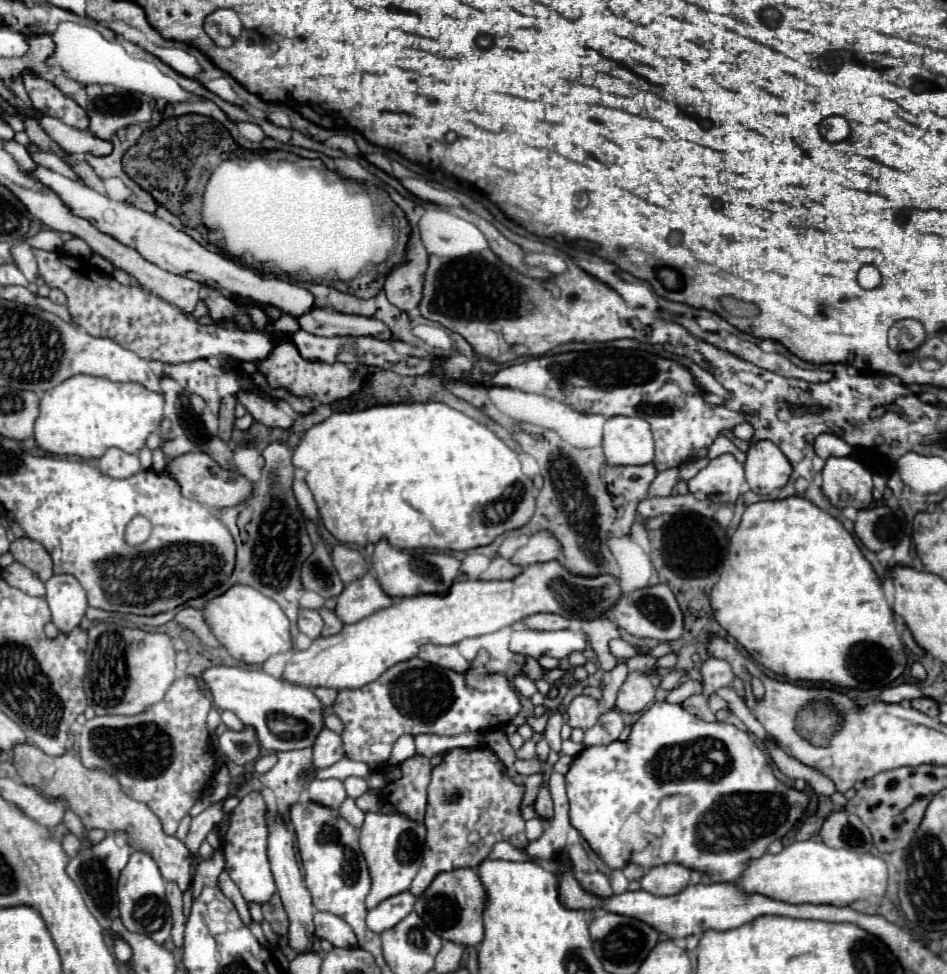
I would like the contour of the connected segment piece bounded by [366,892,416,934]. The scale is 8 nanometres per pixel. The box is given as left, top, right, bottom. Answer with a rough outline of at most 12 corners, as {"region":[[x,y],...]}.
{"region":[[410,892],[386,898],[368,910],[376,934],[396,926],[414,910]]}

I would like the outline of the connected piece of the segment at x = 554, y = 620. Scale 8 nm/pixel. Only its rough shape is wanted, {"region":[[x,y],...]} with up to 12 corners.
{"region":[[552,612],[532,614],[530,630],[564,630],[570,620]]}

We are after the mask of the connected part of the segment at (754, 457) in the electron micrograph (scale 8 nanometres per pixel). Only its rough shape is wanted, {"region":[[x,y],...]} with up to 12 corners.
{"region":[[770,440],[750,446],[744,470],[752,492],[788,484],[792,466]]}

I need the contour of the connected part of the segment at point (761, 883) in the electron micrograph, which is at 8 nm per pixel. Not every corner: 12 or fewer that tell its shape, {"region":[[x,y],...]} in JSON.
{"region":[[806,840],[752,860],[738,886],[786,904],[886,892],[880,856]]}

